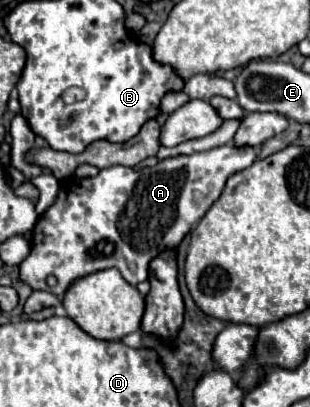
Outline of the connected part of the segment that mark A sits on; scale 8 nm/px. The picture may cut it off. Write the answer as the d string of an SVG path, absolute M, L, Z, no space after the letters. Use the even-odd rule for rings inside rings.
M225 143L205 153L163 159L155 167L145 167L141 171L133 171L131 167L123 167L123 165L113 165L101 169L99 175L89 179L77 179L77 177L63 179L57 201L39 217L33 229L31 253L21 263L21 279L27 285L31 285L31 289L49 291L59 297L67 291L67 287L75 279L109 267L119 269L123 279L131 285L145 281L149 271L149 259L153 259L153 255L159 255L167 247L175 249L183 241L183 237L191 231L191 227L219 199L225 181L237 171L243 171L251 163L255 163L257 153L259 147L237 147ZM47 275L57 277L55 287L47 287Z

